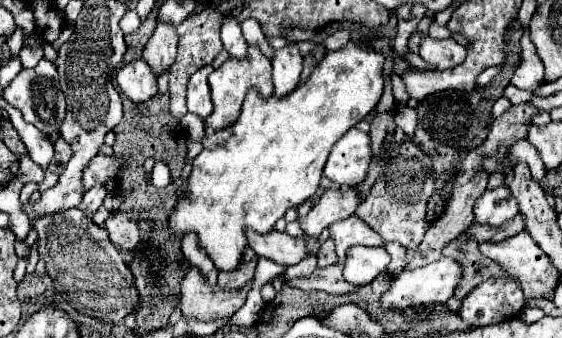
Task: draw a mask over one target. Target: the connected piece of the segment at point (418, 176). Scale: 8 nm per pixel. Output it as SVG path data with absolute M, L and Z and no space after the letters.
M411 138L401 144L399 156L385 168L383 176L375 182L369 196L359 204L355 216L359 216L369 228L373 228L383 242L399 242L405 248L417 248L427 230L425 206L435 184L431 176L431 160L423 154Z

